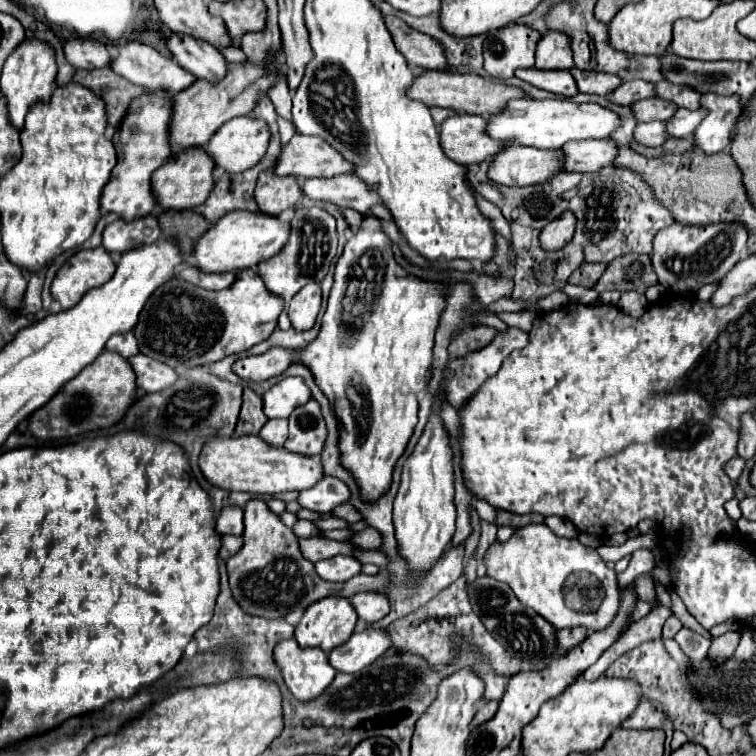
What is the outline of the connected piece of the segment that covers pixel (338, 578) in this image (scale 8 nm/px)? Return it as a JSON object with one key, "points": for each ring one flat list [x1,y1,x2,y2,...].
{"points":[[335,556,335,558,319,560,313,566,319,578,327,582,347,582,361,570,361,564,353,556]]}

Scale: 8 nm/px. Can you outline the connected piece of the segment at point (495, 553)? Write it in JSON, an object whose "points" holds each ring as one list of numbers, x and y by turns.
{"points":[[529,524,513,532,505,544,493,544,485,554,487,576,499,582,507,582,523,606,533,608,557,630,571,626,585,626,589,630,603,630,617,616,619,588,615,586,615,572,605,566,595,548,583,546,579,540,559,538,545,524]]}

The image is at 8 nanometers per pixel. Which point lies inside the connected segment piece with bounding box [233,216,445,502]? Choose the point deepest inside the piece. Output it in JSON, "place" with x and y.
{"place":[371,356]}

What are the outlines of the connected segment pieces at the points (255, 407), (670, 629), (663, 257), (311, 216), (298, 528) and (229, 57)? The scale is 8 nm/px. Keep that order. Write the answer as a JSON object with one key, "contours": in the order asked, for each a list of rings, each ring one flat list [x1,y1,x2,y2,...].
{"contours":[[[245,388,243,392,243,408,239,414,239,422,237,422,237,434,245,434,245,422,249,422,253,426,251,434,259,434,261,426,267,422,267,416,263,414,263,406,261,406,261,396,257,396,251,388]],[[670,616,662,629,662,637,663,638,673,638,675,634,683,627,680,620,673,616]],[[679,226,663,228,653,242,653,268,659,284,673,294,695,294,705,284,719,282,745,254,747,230,743,226]],[[317,206,295,208,295,216,291,218,291,236,287,244,273,258,259,262,257,270,259,276,265,280,265,286,273,294,281,296,287,304,307,282,323,280,323,276,329,272,329,264,335,258,335,252,337,252,335,218]],[[297,520,297,524,293,526,293,534,297,534,299,538,309,538,309,536,317,536,317,528,309,520]],[[229,46,227,48,221,48,219,51,224,55,226,60,231,63,240,63,246,61,246,56,240,48]]]}

